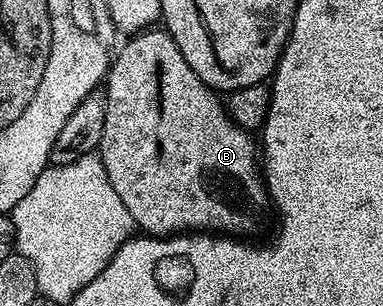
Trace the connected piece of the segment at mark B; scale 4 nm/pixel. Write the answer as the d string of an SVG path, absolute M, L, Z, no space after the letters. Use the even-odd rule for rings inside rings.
M154 26L146 31L130 35L129 40L116 53L115 59L110 63L105 93L105 121L103 122L103 138L99 155L103 166L107 170L107 178L111 186L115 186L115 194L123 198L123 206L131 214L134 225L142 233L150 236L168 238L178 234L228 234L234 238L248 237L248 232L261 220L261 215L267 208L267 189L263 179L262 169L259 167L259 148L246 129L241 128L229 117L228 107L223 103L222 97L214 89L203 83L187 66L186 59L179 54L179 44L168 31L160 32L160 27Z

